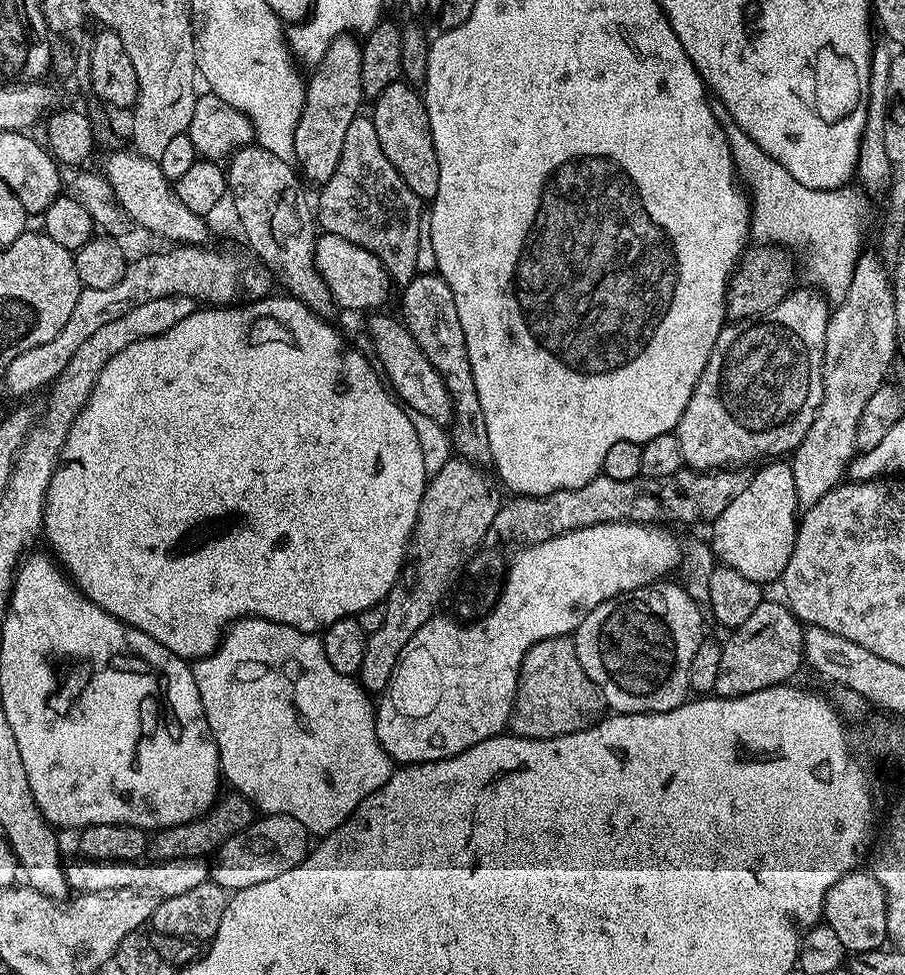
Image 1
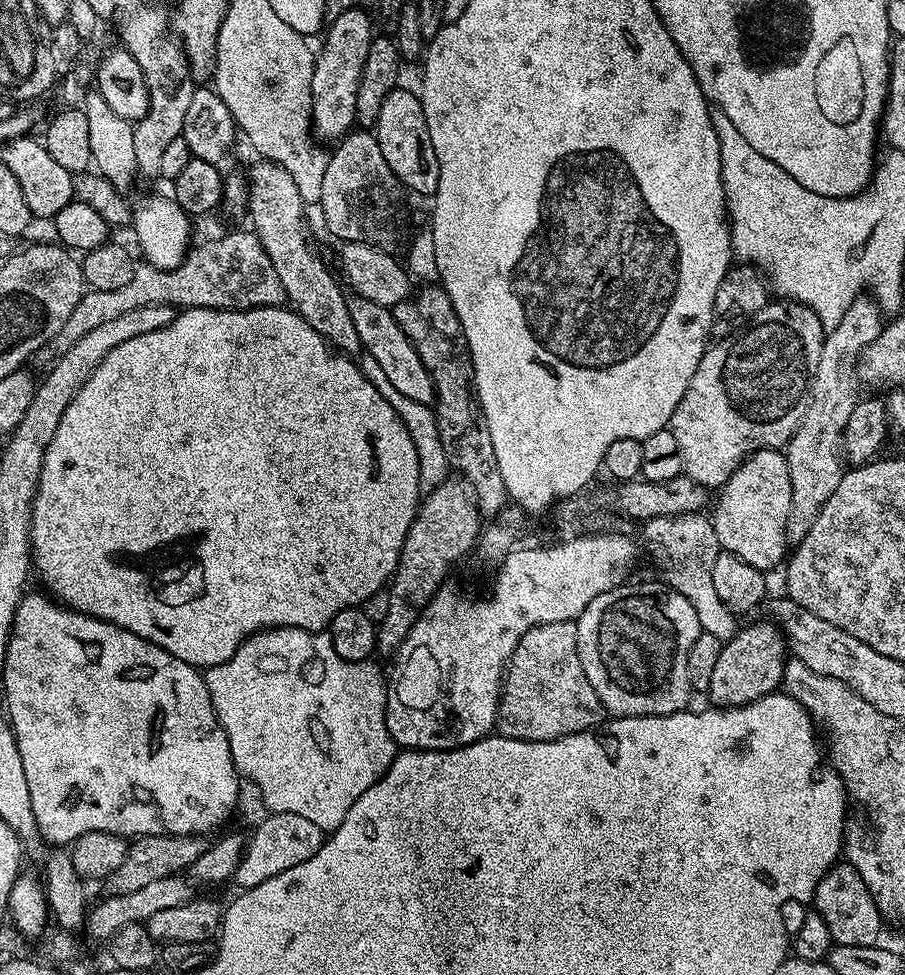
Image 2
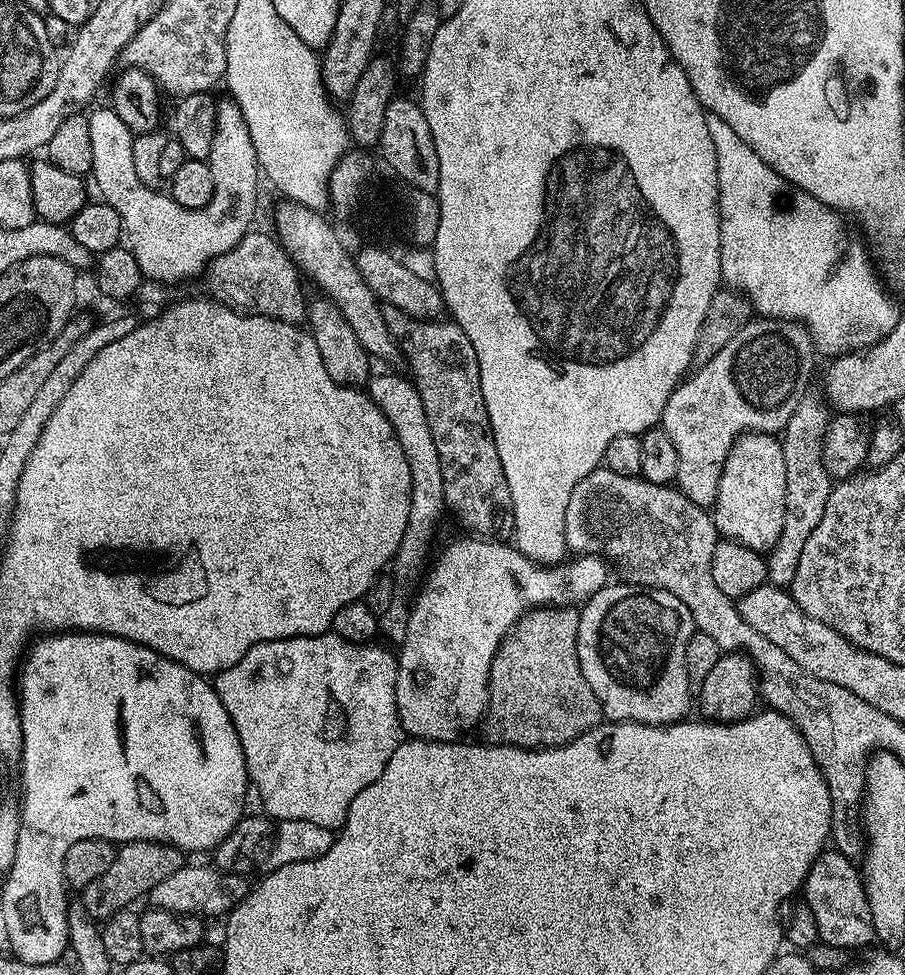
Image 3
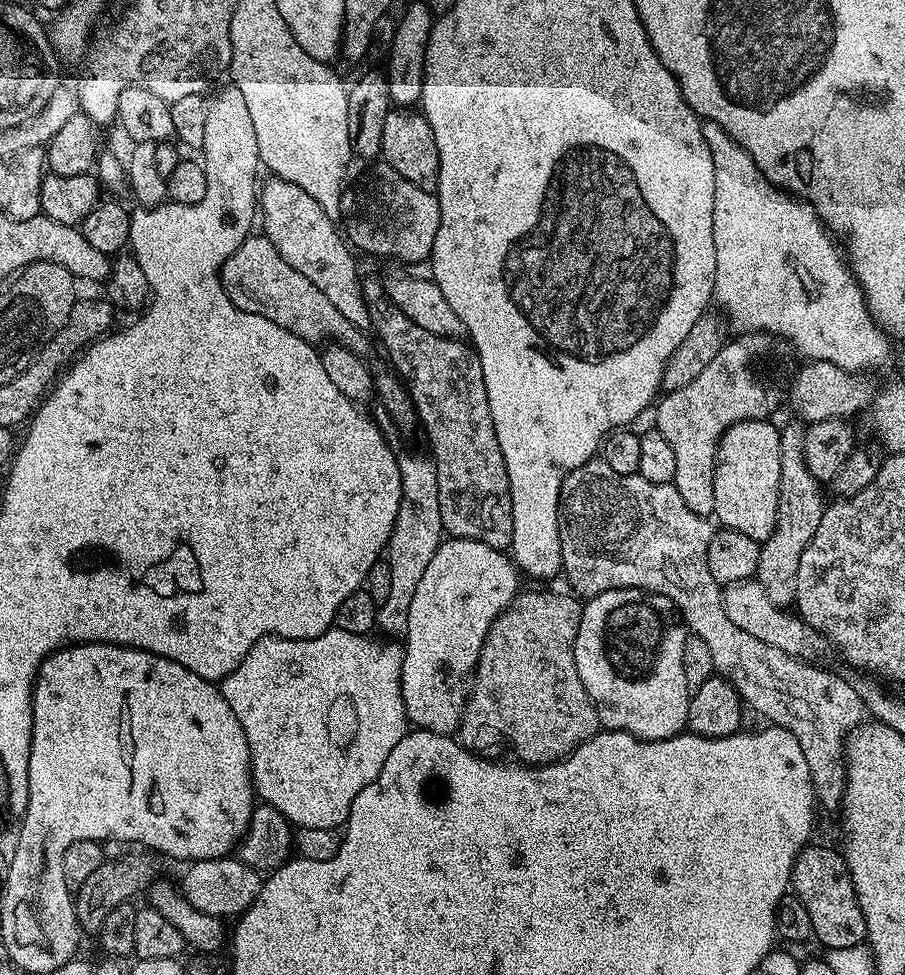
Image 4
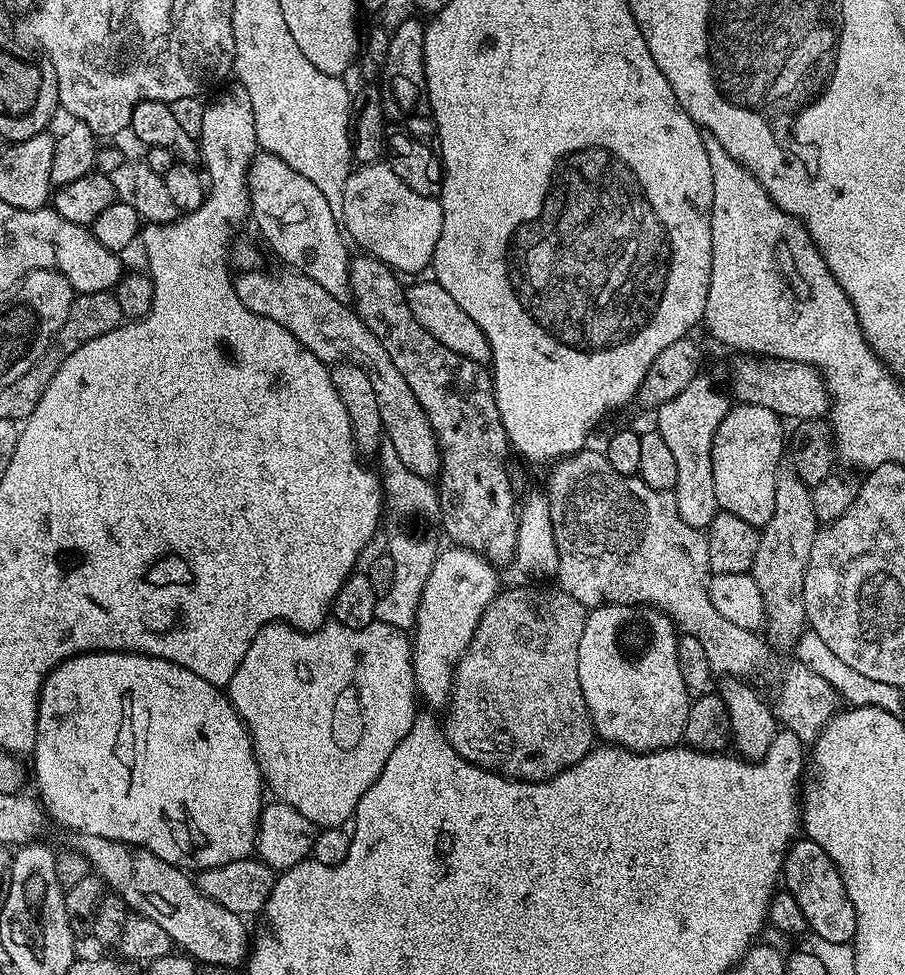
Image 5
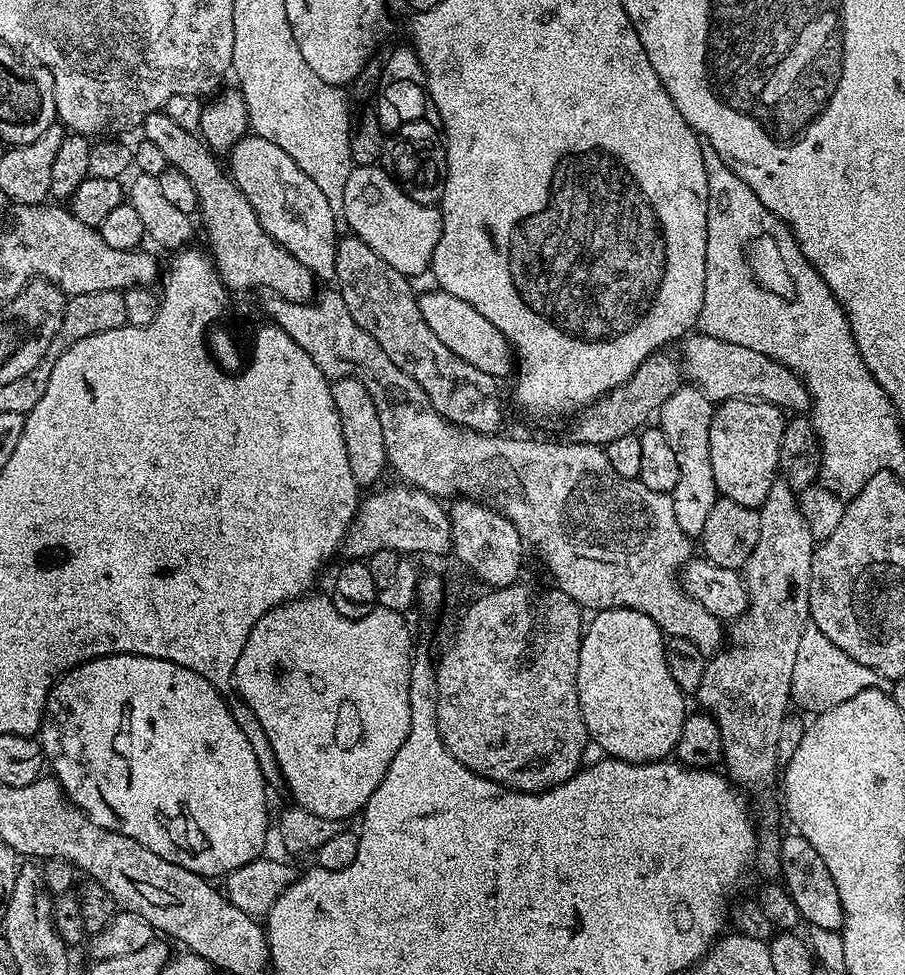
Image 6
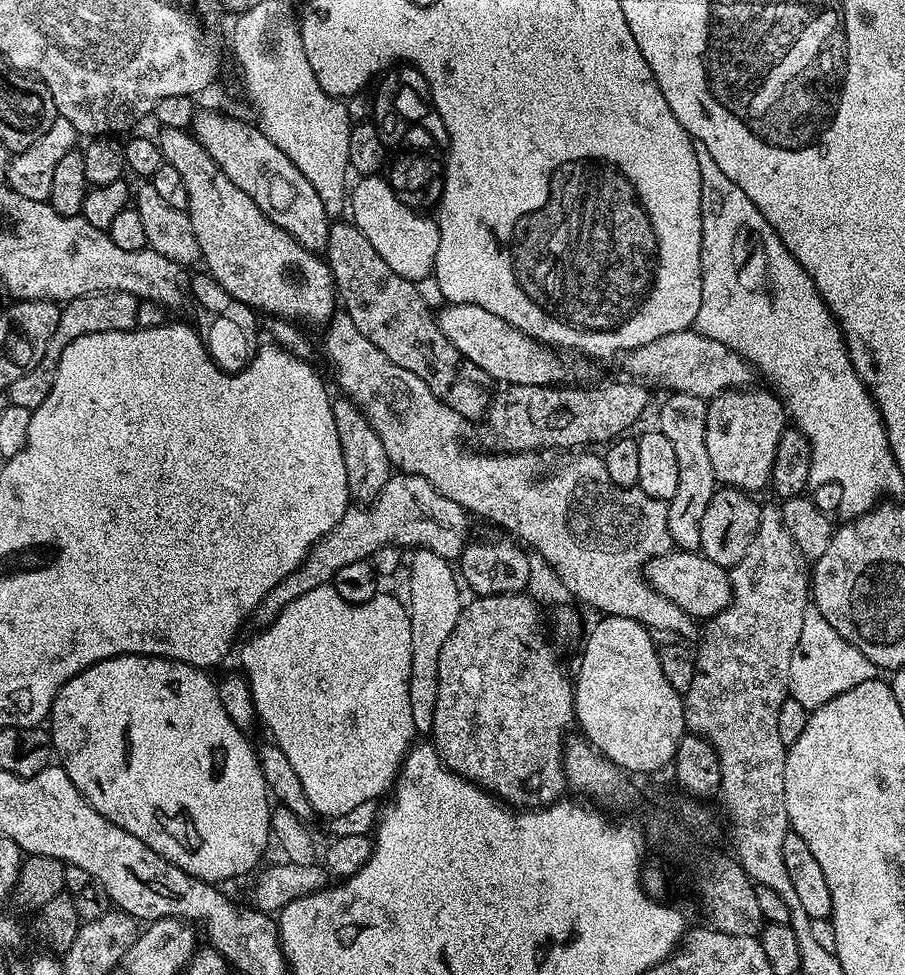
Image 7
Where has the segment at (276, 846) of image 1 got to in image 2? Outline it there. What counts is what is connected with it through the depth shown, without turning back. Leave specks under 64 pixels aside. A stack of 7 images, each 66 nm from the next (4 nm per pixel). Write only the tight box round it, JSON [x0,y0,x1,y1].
[234,812,326,889]

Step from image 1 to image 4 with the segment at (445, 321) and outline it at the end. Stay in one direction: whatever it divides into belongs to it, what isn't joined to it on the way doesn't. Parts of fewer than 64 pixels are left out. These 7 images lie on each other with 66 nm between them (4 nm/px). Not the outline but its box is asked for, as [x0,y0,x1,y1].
[363,280,514,550]

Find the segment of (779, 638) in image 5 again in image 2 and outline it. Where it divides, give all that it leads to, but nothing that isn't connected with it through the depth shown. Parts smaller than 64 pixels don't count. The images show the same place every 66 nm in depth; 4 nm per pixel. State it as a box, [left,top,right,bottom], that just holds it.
[784,298,886,542]

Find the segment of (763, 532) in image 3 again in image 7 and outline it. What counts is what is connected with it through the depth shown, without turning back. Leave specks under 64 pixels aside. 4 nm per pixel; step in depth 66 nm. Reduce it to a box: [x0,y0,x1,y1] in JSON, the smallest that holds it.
[706,387,786,494]

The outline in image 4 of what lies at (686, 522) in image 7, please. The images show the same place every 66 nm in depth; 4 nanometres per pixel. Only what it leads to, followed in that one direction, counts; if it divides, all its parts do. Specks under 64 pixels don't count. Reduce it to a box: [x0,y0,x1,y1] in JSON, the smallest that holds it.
[654,332,790,517]

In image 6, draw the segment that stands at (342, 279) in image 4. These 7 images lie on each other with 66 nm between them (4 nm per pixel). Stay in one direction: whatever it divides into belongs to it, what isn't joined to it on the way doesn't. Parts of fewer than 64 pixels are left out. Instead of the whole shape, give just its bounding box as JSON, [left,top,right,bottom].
[226,134,338,281]

